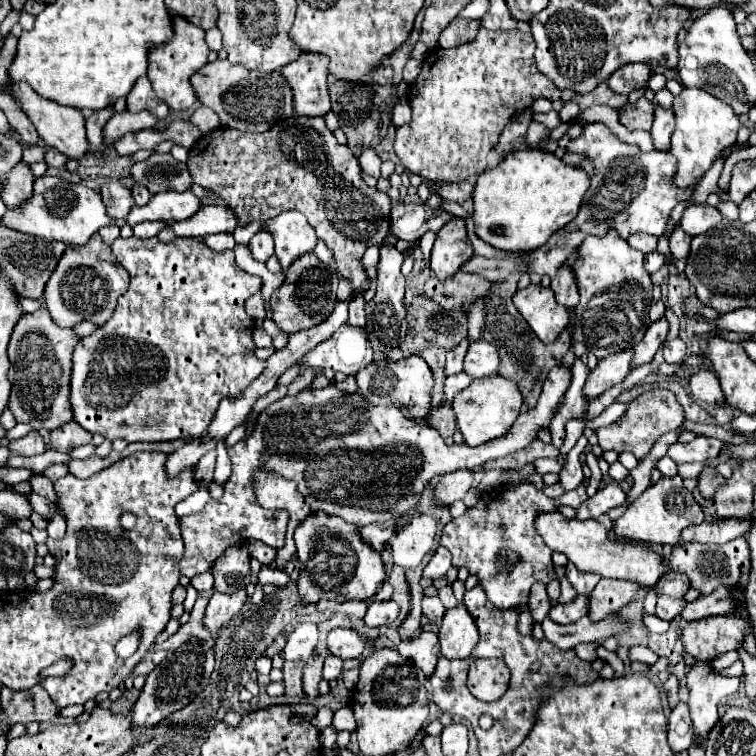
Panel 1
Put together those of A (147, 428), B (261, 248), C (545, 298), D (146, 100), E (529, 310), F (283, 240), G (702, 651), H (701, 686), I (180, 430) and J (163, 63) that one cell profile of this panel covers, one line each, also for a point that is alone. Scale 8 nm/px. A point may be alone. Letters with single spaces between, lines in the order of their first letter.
A I
B
C E
D
F
G
H
J

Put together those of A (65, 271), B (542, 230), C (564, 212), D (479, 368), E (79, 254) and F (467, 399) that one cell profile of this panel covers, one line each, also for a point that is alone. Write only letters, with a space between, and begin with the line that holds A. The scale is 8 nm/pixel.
A E
B C
D
F

